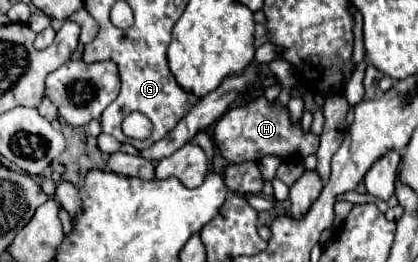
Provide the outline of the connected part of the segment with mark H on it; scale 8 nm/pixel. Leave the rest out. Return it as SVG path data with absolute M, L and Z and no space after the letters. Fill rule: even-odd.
M265 97L255 99L247 107L233 107L229 109L213 129L213 145L221 151L221 155L231 163L245 163L245 161L259 161L265 155L279 155L283 161L291 161L297 157L307 157L309 153L317 151L319 137L313 133L303 135L301 125L291 125L287 109L275 105L269 105Z

